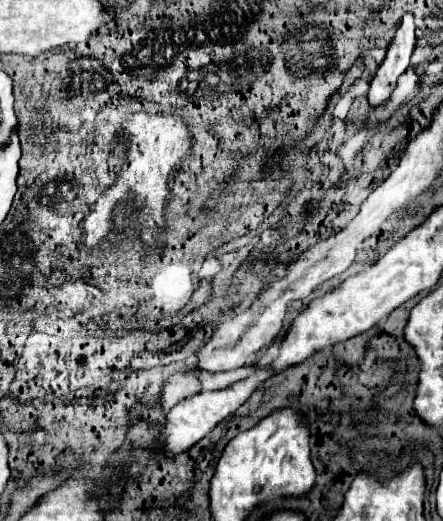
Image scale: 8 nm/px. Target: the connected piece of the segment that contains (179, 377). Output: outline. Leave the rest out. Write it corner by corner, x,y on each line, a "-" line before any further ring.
175,374
163,386
161,404
163,408
171,408
177,402
197,394
199,390
201,390
201,380
197,378
197,374

